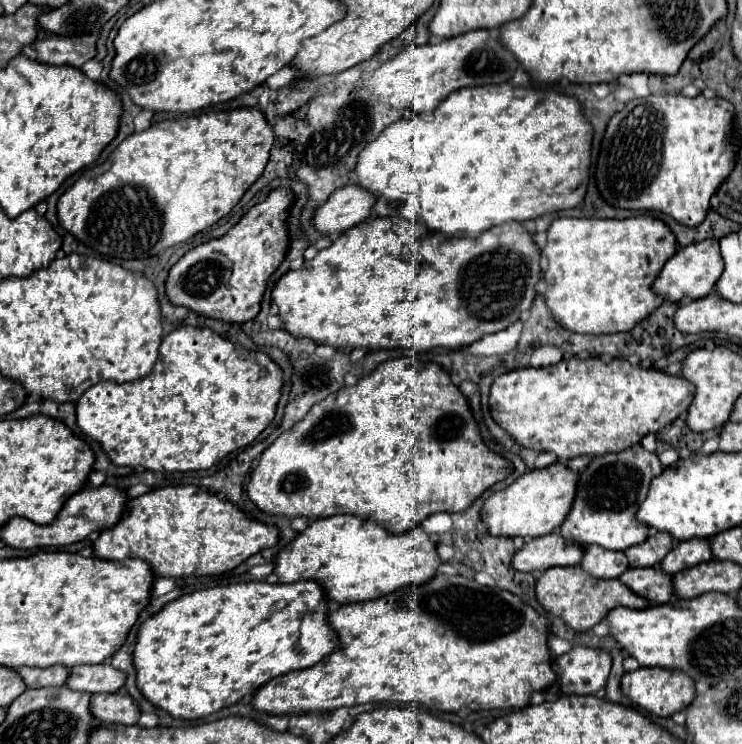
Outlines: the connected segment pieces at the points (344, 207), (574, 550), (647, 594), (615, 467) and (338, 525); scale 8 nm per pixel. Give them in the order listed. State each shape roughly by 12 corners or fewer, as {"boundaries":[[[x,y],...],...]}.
{"boundaries":[[[354,185],[314,209],[318,233],[332,237],[362,223],[374,197]],[[560,535],[528,539],[512,567],[522,573],[578,565],[584,553]],[[628,569],[618,577],[650,605],[672,599],[672,575]],[[642,445],[592,459],[558,533],[626,551],[662,471]],[[312,521],[274,557],[278,583],[334,603],[426,583],[442,561],[420,525]]]}

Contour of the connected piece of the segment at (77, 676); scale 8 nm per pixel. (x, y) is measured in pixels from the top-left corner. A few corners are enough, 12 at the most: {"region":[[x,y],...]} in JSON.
{"region":[[108,663],[68,671],[66,687],[84,693],[114,693],[124,673]]}

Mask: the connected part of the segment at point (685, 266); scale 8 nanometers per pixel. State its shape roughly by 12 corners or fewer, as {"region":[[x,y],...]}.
{"region":[[716,239],[670,257],[652,289],[670,303],[708,295],[724,263]]}

